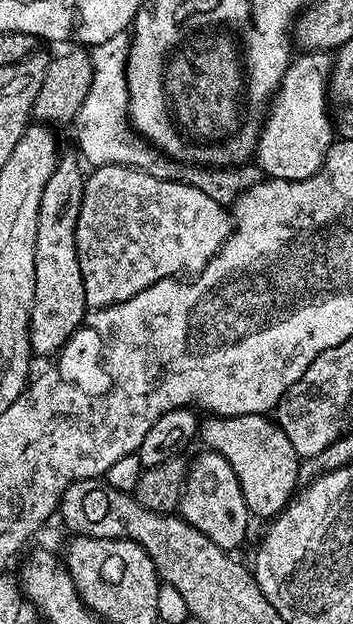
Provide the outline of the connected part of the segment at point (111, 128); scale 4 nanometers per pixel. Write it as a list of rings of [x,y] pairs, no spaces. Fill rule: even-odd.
[[[123,33],[118,36],[110,36],[110,40],[91,47],[92,83],[90,84],[90,92],[86,92],[86,100],[82,100],[82,108],[74,119],[74,126],[77,126],[76,138],[80,141],[81,155],[79,154],[79,157],[85,163],[88,161],[90,164],[89,167],[92,168],[109,166],[110,164],[150,168],[150,172],[154,176],[168,178],[171,182],[185,182],[187,186],[193,186],[202,192],[206,192],[206,196],[210,196],[210,200],[221,204],[231,203],[233,200],[239,198],[244,191],[261,181],[262,171],[255,164],[245,164],[239,168],[209,168],[199,164],[177,165],[175,161],[161,156],[151,145],[141,141],[135,133],[129,132],[127,134],[127,130],[130,130],[130,119],[128,116],[128,50],[131,46],[132,38],[127,33]]]

